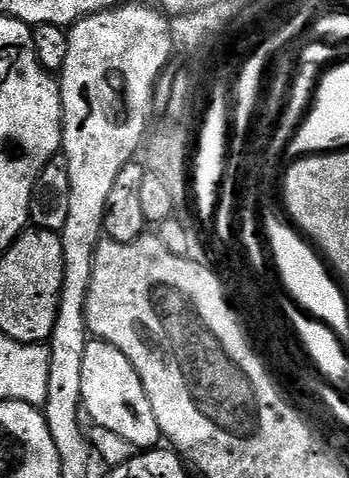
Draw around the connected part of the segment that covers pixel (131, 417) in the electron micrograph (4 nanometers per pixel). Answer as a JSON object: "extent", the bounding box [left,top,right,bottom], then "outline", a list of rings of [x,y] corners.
{"extent":[82,341,161,449],"outline":[[[90,341],[86,345],[86,353],[82,353],[82,411],[93,420],[95,426],[110,429],[110,433],[118,433],[133,449],[152,449],[161,442],[158,417],[154,417],[154,408],[150,406],[150,397],[146,397],[146,389],[142,389],[142,381],[114,345],[99,341]]]}

